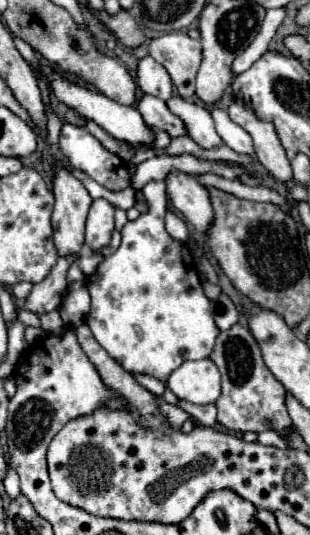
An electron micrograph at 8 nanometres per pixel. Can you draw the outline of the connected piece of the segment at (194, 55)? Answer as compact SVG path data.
M173 31L173 33L161 35L157 39L151 39L149 41L149 55L169 71L169 75L171 75L181 97L187 99L195 93L195 75L197 75L197 69L203 61L203 49L201 49L201 43L197 39L191 39L183 31Z

